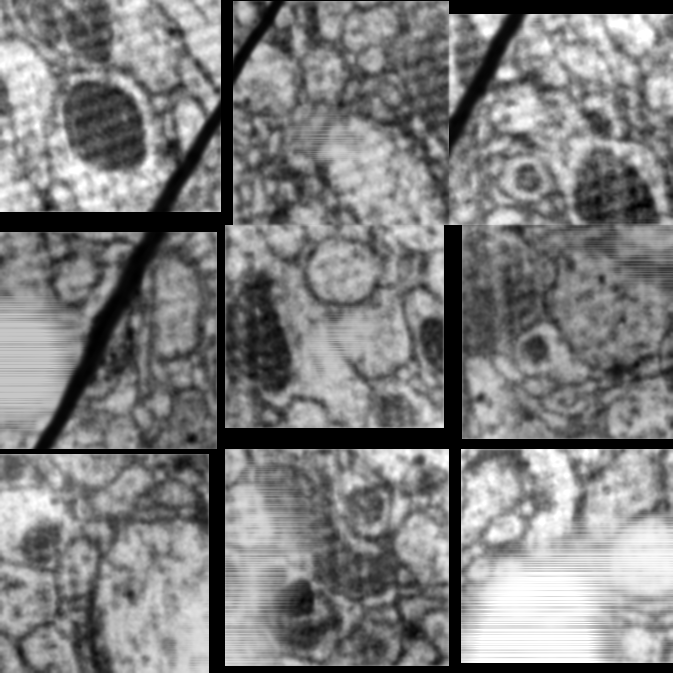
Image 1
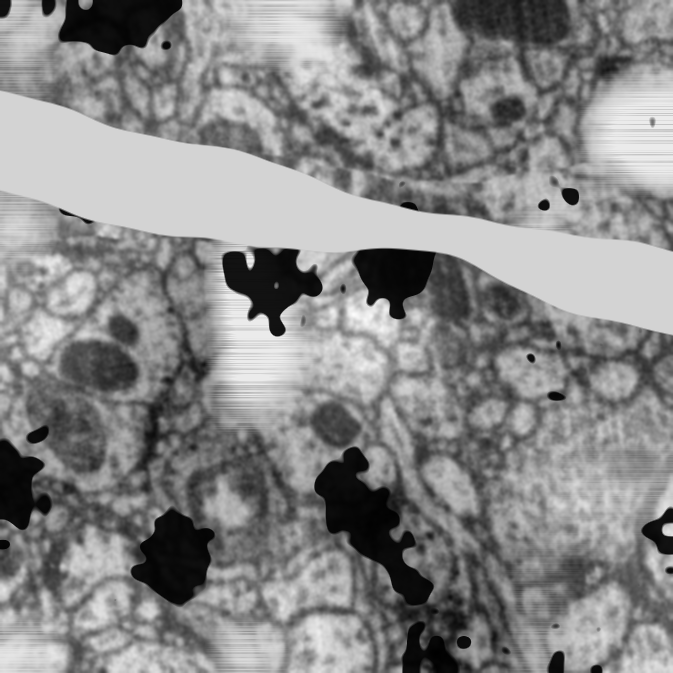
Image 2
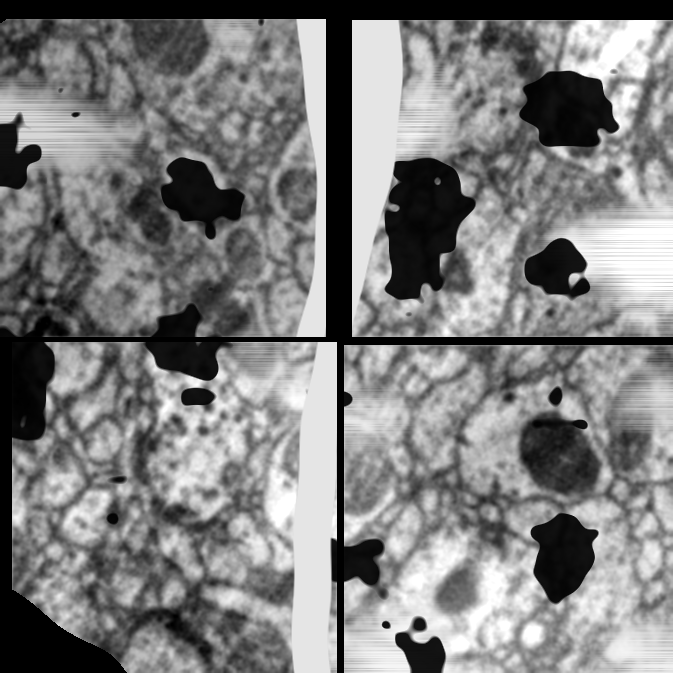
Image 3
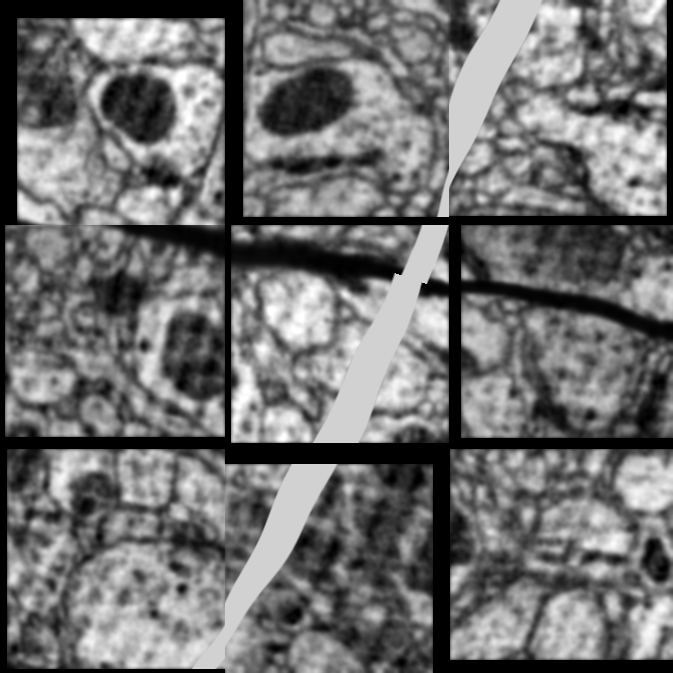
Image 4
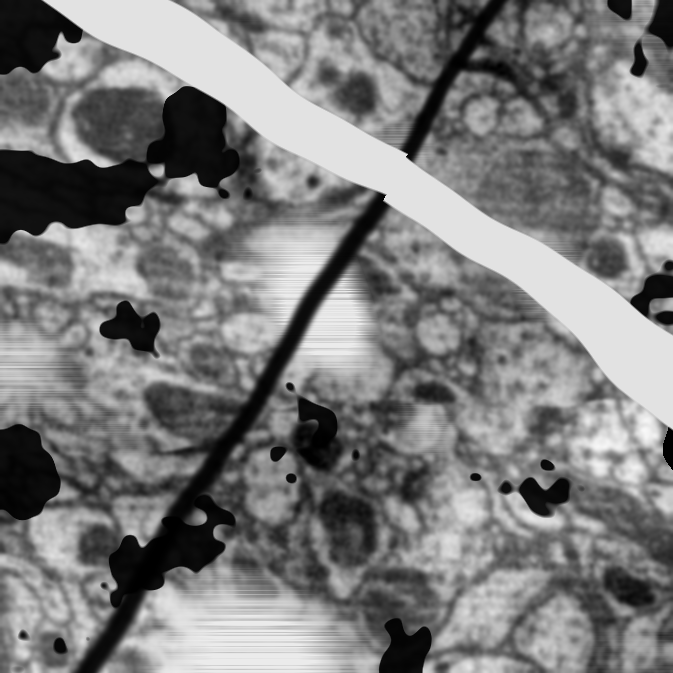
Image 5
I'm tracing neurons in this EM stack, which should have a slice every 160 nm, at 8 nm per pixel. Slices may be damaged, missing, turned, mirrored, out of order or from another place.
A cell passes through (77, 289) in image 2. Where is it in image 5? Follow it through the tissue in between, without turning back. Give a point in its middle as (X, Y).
(276, 54)

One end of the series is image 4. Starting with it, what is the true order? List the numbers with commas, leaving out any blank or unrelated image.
4, 1, 5, 3, 2

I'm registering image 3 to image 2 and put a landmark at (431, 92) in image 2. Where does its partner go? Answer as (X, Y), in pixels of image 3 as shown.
(123, 383)

